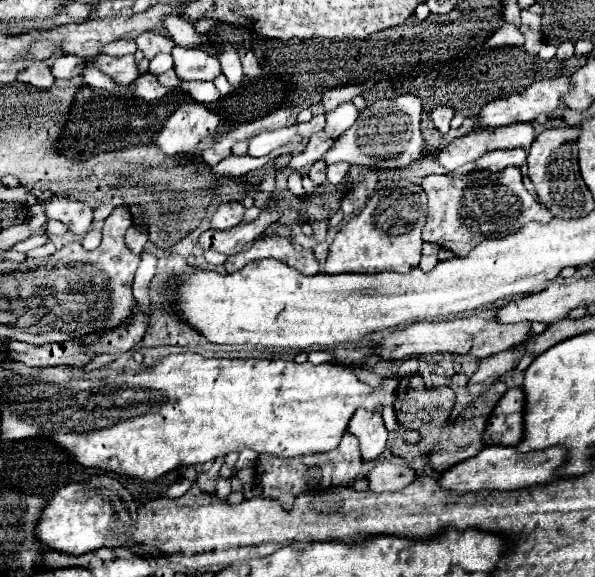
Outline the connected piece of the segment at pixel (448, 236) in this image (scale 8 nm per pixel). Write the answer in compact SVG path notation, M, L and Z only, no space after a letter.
M508 166L502 172L470 172L462 176L428 176L422 180L422 190L428 196L428 216L426 216L426 226L422 230L424 242L438 244L442 248L452 250L456 256L466 256L476 244L478 236L484 238L500 238L506 234L514 234L528 222L550 222L552 214L538 202L534 194L530 194L524 184L522 184L522 174L520 168Z

